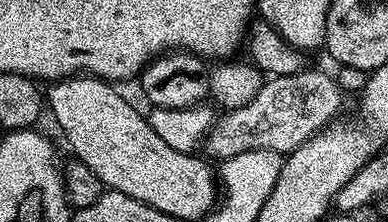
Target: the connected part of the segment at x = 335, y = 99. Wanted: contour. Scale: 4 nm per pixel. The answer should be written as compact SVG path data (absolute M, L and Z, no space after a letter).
M304 69L292 75L268 78L253 101L241 108L224 110L216 118L205 136L205 147L207 143L208 151L206 154L212 160L222 161L229 157L237 157L237 153L265 149L286 157L340 118L343 95L344 88L323 71Z

